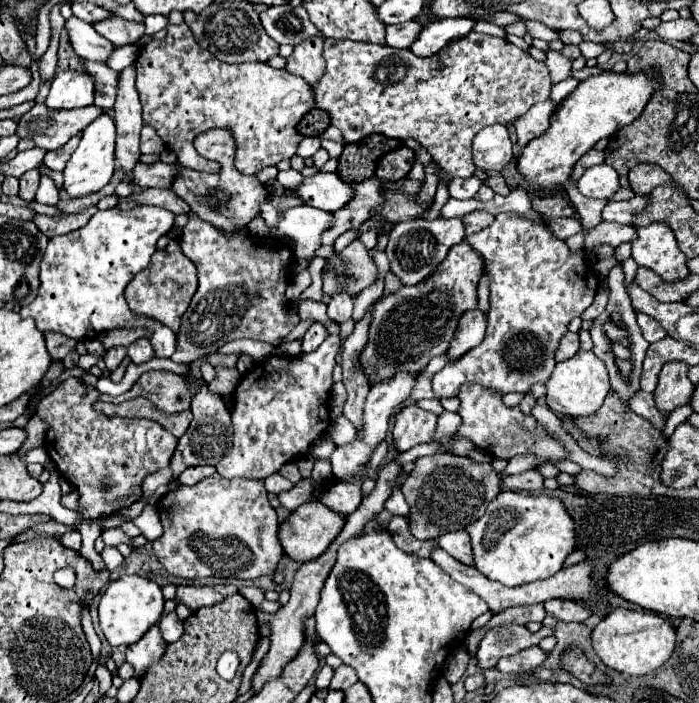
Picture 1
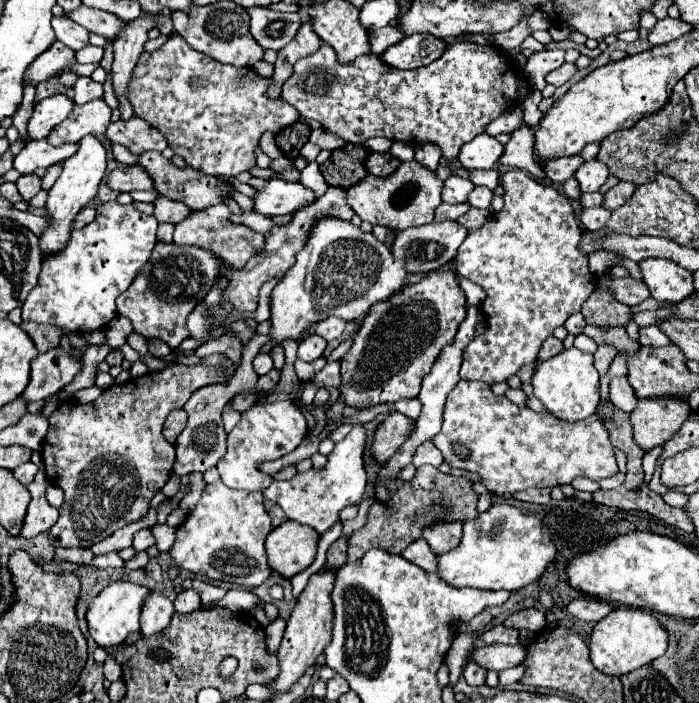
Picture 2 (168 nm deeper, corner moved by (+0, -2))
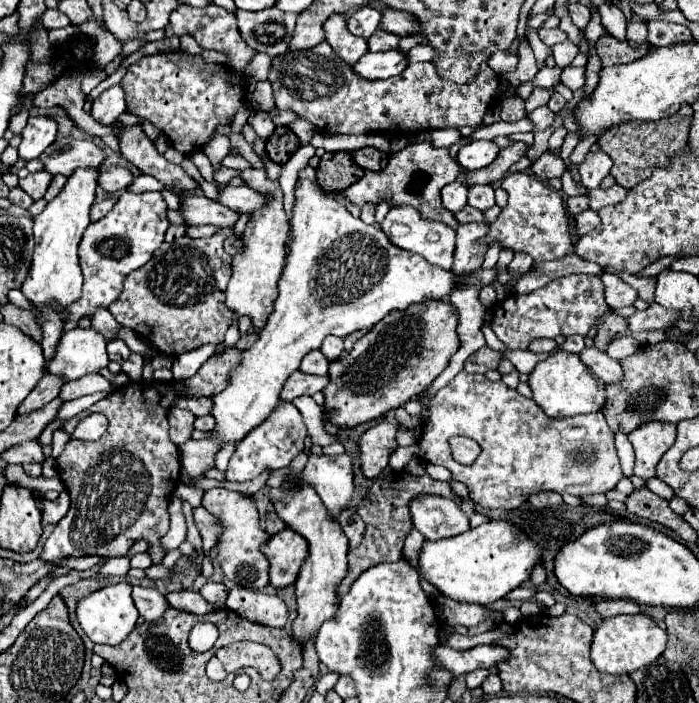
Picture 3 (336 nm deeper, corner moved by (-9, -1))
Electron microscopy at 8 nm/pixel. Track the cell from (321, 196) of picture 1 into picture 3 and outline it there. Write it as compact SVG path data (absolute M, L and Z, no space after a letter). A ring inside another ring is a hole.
M226 187L220 191L218 201L236 213L250 213L266 207L270 203L270 195L258 195L258 191L250 191L250 187Z

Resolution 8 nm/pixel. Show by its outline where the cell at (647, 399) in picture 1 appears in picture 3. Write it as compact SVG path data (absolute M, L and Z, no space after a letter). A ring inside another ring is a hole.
M586 347L580 353L580 359L582 359L582 363L586 363L592 369L592 373L598 379L602 379L608 385L618 383L618 379L622 379L622 365L616 359L608 357L606 353L598 351L596 347Z

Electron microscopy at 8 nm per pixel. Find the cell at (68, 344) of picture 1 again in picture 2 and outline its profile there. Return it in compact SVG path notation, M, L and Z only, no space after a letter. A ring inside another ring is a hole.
M21 322L19 324L29 338L35 342L39 352L47 352L49 348L59 346L59 338L61 338L61 330L57 326L47 326L47 324L35 324L35 322Z

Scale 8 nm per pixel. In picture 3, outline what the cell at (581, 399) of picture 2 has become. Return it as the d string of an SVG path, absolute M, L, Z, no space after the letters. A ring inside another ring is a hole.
M566 351L550 355L542 363L538 363L530 373L528 385L532 389L532 399L546 411L546 415L556 419L602 411L602 407L606 405L606 385L600 379L594 379L594 373L578 359L578 355L570 355Z

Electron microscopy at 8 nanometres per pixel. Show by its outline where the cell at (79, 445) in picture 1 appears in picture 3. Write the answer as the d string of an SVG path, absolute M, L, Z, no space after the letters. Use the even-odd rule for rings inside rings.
M236 347L226 349L224 353L212 355L198 371L196 375L182 379L182 381L170 381L170 383L130 383L124 387L114 389L108 397L94 403L90 409L78 413L66 425L62 427L68 435L74 431L76 423L84 419L86 415L98 411L106 415L110 421L108 431L104 437L100 437L96 443L86 443L72 439L66 443L64 451L56 459L56 469L70 493L70 509L66 517L56 525L54 533L46 539L40 559L44 561L60 561L62 557L82 557L82 555L98 555L98 557L120 557L126 555L126 551L132 547L134 541L146 539L150 543L150 557L152 563L160 563L164 557L164 551L158 545L158 539L168 531L168 503L172 497L172 491L178 485L180 479L180 453L178 445L174 445L168 437L168 413L180 399L188 397L202 397L202 395L216 395L216 391L226 389L226 383L230 381L230 373L238 363L242 361L242 353Z

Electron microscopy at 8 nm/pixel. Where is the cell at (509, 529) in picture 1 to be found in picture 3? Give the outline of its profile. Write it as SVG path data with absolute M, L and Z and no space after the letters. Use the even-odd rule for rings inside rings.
M486 521L462 535L426 541L420 553L420 573L446 597L466 603L490 605L530 579L536 565L542 563L542 551L532 539L520 539L508 521Z

